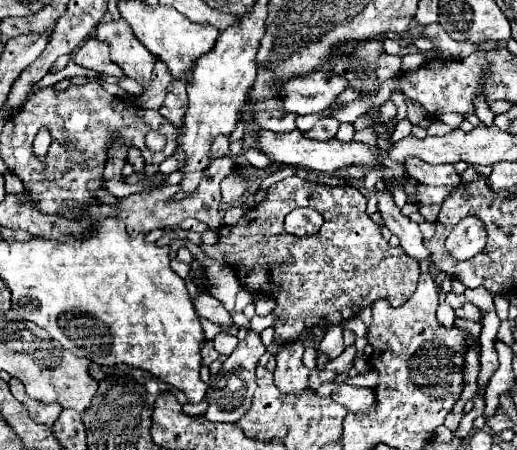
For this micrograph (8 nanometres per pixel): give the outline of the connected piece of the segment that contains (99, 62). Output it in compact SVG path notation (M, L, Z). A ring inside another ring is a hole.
M87 37L77 47L77 51L73 53L73 61L81 67L95 69L99 73L107 73L107 75L113 75L113 77L123 75L119 65L111 63L111 59L107 55L107 43L99 43L99 39L95 39L95 37Z

